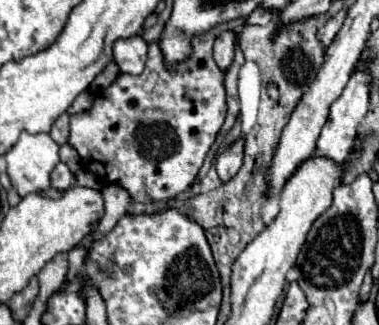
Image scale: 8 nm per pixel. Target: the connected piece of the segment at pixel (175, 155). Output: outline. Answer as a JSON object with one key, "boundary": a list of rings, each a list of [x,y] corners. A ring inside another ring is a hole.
{"boundary":[[[237,18],[219,24],[205,36],[193,38],[193,56],[173,70],[165,70],[159,44],[149,44],[149,58],[143,74],[119,74],[119,78],[109,88],[95,96],[95,102],[87,112],[71,116],[69,144],[79,152],[85,170],[109,182],[117,182],[125,190],[129,190],[133,200],[143,206],[141,214],[163,214],[163,210],[171,210],[169,200],[185,192],[195,182],[205,154],[215,142],[215,136],[223,126],[227,114],[223,72],[213,60],[213,38],[227,28],[233,30],[243,20],[245,18]]]}

